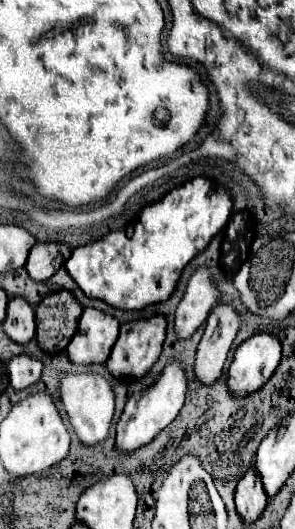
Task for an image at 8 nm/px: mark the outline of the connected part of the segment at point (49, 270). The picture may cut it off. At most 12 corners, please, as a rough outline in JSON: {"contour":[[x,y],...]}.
{"contour":[[37,242],[27,258],[27,272],[43,282],[67,256],[59,242]]}

